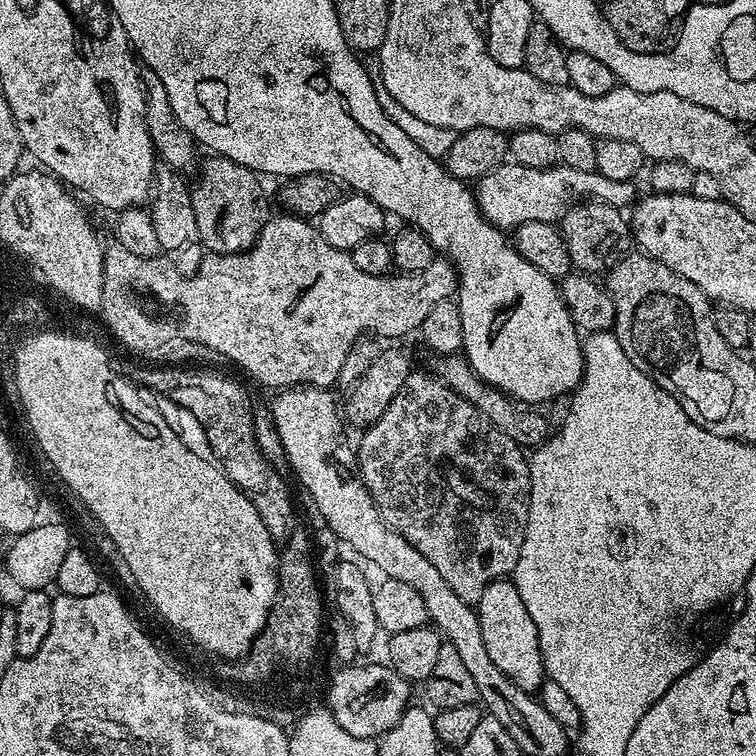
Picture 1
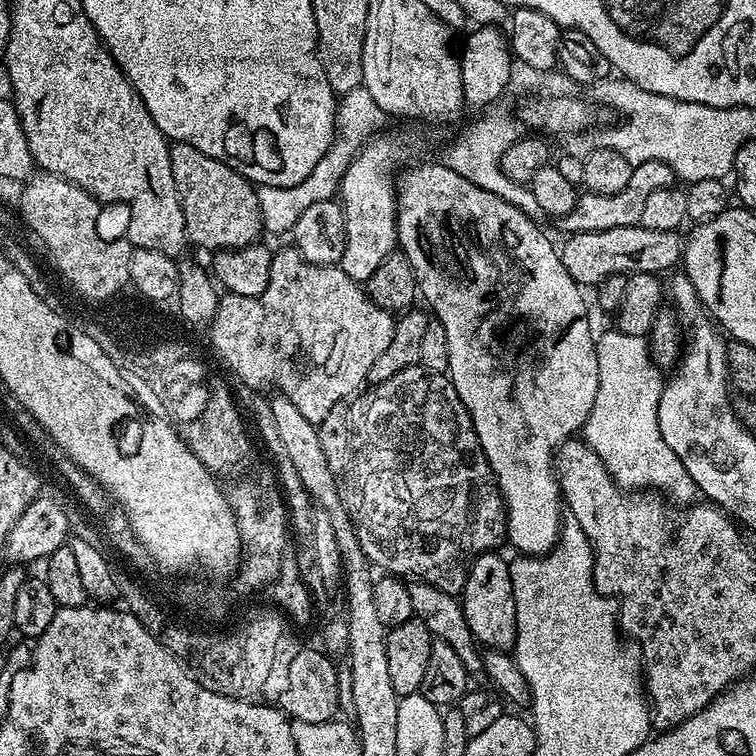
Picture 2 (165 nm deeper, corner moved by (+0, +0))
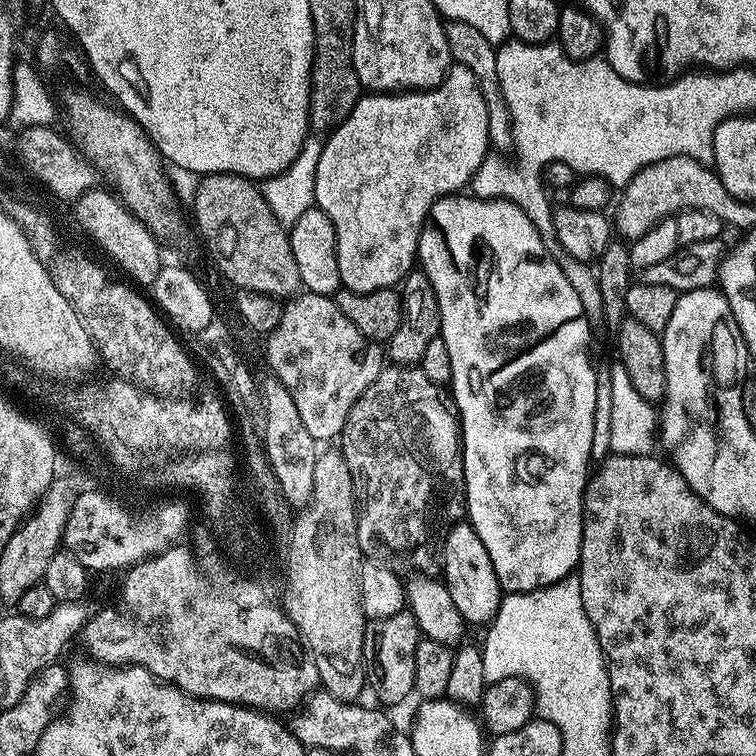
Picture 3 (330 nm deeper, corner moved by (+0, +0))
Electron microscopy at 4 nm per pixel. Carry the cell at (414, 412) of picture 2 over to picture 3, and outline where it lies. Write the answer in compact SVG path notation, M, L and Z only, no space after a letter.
M385 366L380 369L378 378L368 387L354 402L350 414L346 418L346 426L340 431L338 437L339 447L346 458L346 466L350 466L350 478L356 495L356 521L358 522L358 542L361 553L369 561L386 564L393 572L405 574L413 568L413 573L423 574L433 578L439 577L442 572L442 541L444 533L461 523L466 516L464 502L464 446L460 439L460 421L457 413L451 407L448 408L440 401L437 389L422 374L419 366Z

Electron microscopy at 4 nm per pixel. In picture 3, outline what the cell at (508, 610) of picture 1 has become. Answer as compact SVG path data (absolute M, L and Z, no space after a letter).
M461 522L444 533L442 541L442 579L450 590L450 598L462 614L465 625L487 625L496 616L502 599L498 574L494 574L494 562L482 546L482 538L472 529L471 524Z

